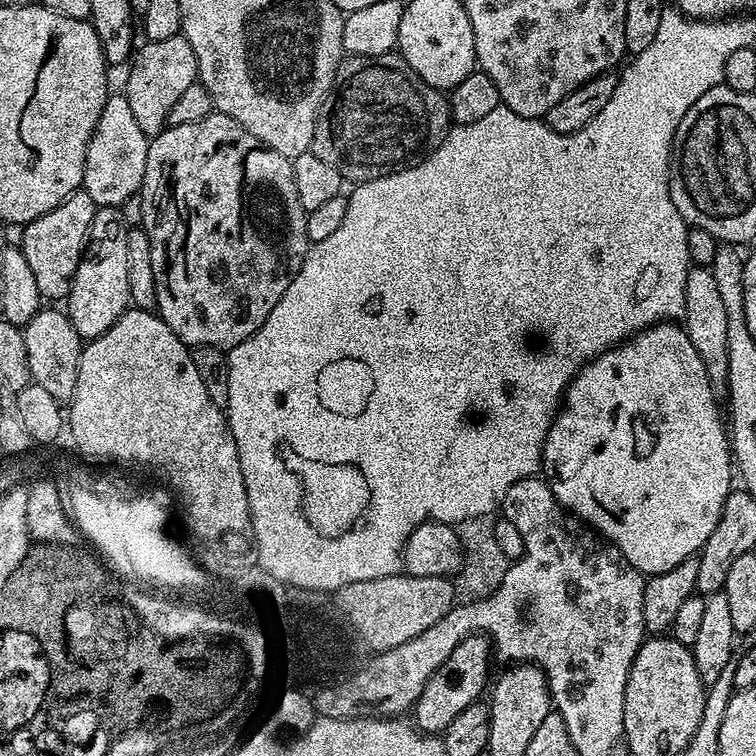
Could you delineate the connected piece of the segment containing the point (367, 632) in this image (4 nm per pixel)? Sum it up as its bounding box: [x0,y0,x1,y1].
[336,574,458,650]

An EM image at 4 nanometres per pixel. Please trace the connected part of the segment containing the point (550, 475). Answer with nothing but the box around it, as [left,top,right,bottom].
[540,322,734,577]

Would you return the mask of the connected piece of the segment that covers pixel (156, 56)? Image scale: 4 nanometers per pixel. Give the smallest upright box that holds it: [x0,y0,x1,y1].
[122,34,197,138]

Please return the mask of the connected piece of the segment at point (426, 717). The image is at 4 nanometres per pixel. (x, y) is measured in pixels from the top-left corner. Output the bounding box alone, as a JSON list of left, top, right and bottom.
[410,634,494,734]

